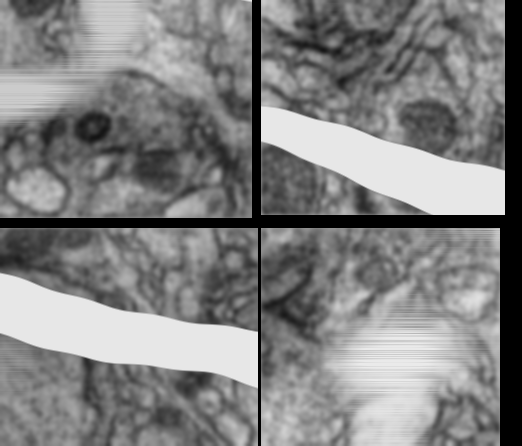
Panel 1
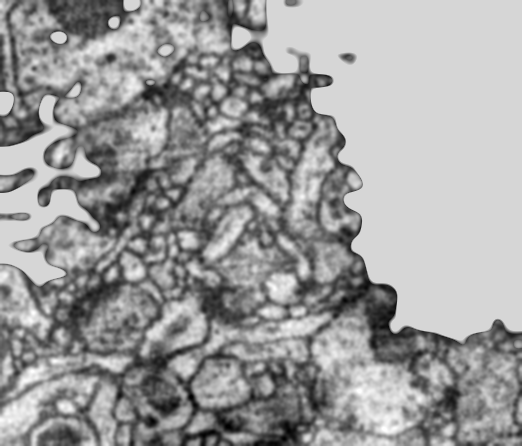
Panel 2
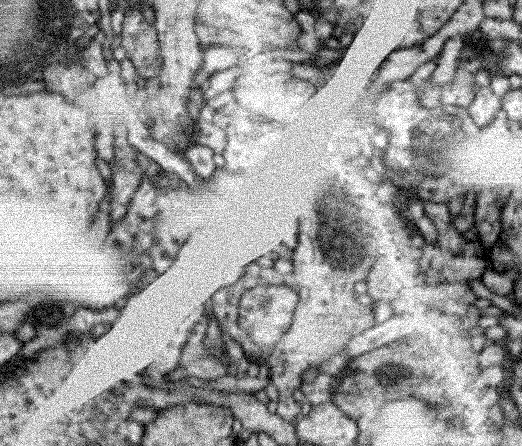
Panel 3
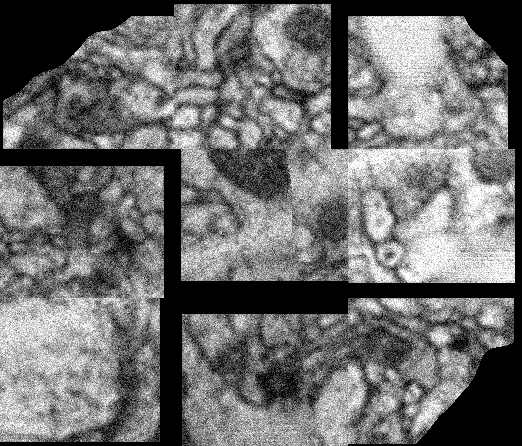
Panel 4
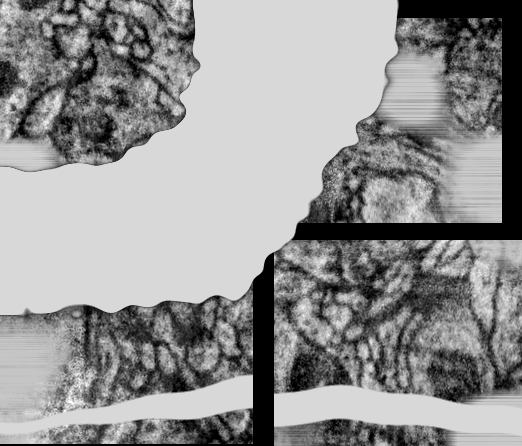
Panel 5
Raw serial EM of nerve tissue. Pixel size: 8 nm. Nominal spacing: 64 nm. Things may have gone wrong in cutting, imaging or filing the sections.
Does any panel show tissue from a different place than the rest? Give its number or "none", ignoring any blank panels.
none

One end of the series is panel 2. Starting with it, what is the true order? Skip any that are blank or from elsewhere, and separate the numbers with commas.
2, 3, 1, 5, 4

